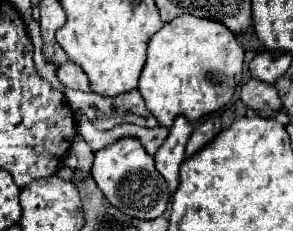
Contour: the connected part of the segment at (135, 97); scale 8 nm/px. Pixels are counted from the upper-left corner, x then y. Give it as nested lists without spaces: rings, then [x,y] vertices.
[[[71,87],[63,89],[69,105],[75,109],[85,109],[89,121],[101,131],[113,129],[115,125],[123,123],[157,127],[157,119],[145,107],[145,101],[139,91],[129,91],[117,97],[103,97],[93,91],[73,91]]]

